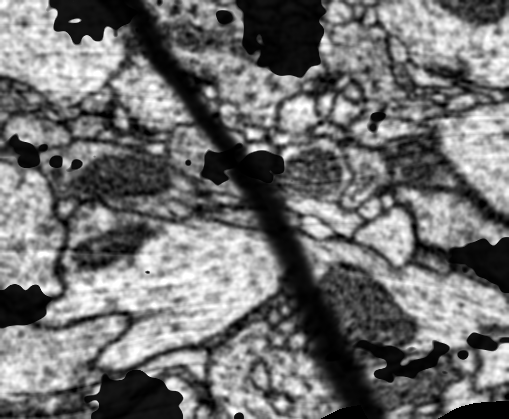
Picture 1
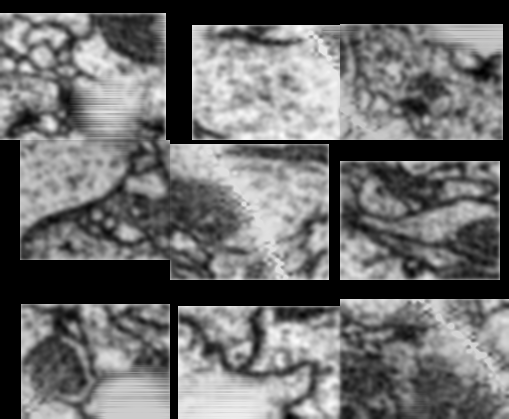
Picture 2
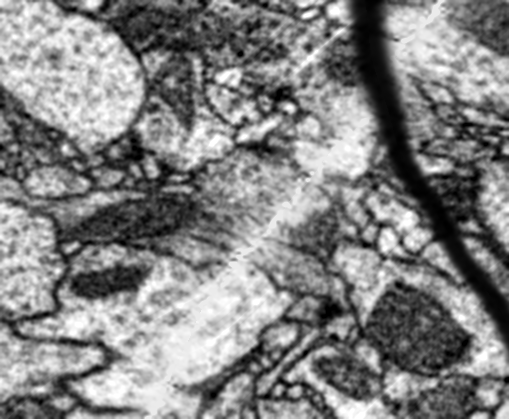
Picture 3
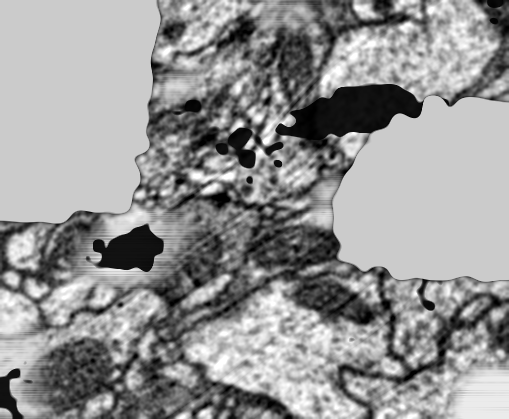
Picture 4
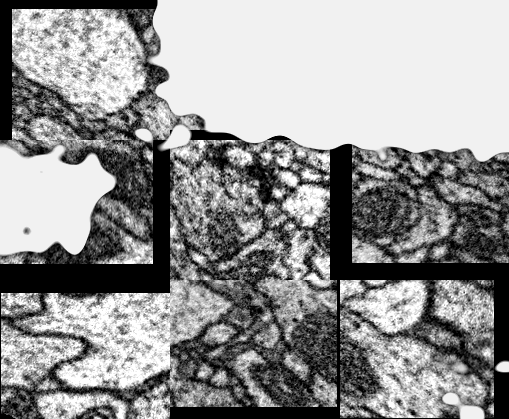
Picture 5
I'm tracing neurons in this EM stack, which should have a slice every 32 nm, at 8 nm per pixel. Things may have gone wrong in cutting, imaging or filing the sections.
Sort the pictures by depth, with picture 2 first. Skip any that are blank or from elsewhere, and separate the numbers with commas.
2, 4, 5, 1, 3

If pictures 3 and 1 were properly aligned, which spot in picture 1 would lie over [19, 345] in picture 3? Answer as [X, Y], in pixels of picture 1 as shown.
[30, 337]

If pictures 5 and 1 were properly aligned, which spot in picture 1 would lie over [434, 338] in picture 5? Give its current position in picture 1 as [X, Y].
[431, 261]

